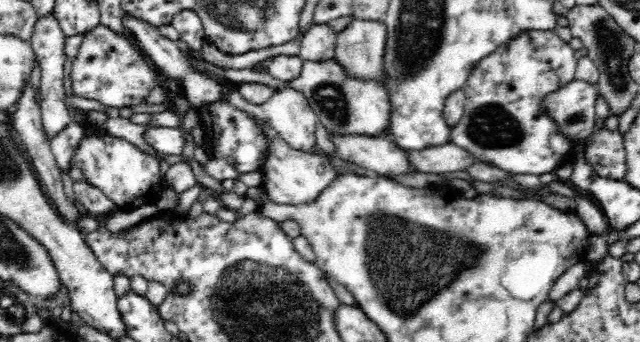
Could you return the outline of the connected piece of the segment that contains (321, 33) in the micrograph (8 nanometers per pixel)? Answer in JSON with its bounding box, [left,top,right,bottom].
[301,23,338,62]

